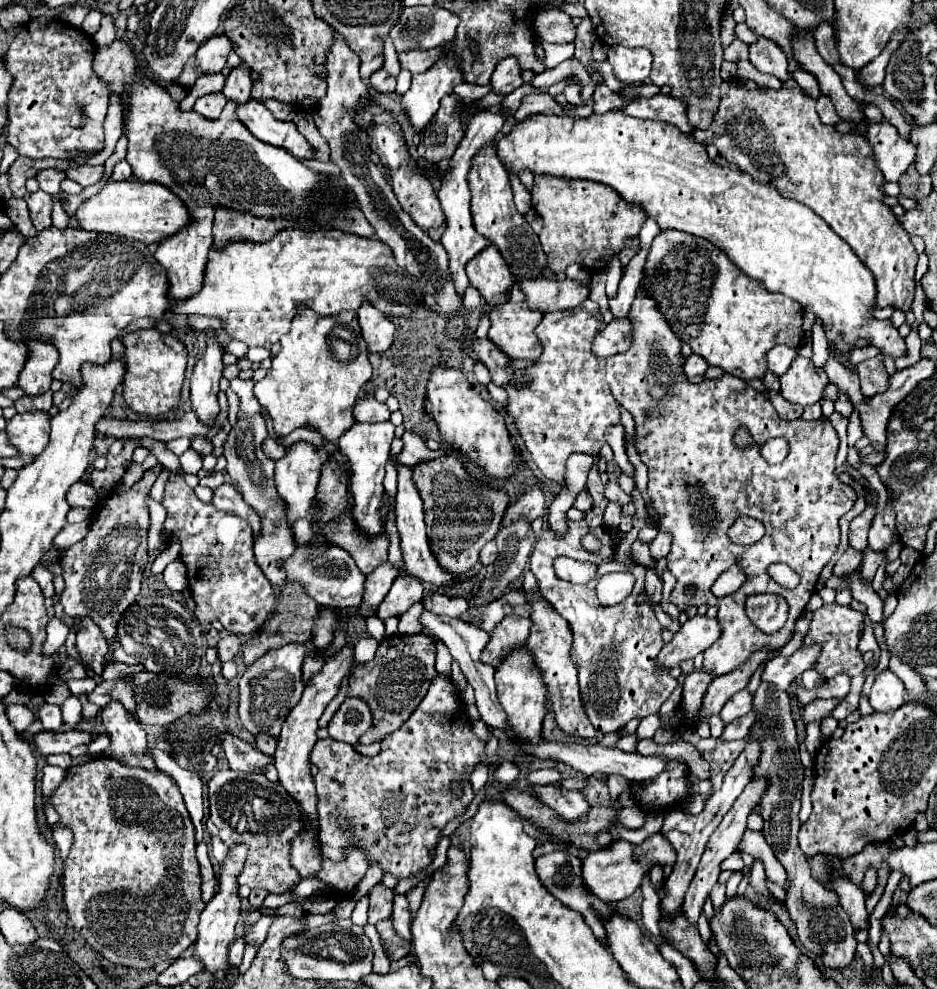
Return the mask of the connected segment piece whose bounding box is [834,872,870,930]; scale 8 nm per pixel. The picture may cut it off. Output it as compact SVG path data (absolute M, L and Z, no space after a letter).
M840 872L834 874L834 890L836 890L840 904L846 910L854 930L870 928L870 916L866 910L866 896L862 896L862 890L854 888L854 884L848 884L848 880L840 876Z

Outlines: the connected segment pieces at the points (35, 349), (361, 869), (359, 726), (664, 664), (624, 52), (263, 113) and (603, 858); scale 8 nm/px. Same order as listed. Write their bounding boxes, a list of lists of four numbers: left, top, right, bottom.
[[18,342,58,396],[316,842,368,894],[328,698,372,744],[654,616,720,670],[608,46,652,84],[236,100,312,158],[582,832,676,904]]

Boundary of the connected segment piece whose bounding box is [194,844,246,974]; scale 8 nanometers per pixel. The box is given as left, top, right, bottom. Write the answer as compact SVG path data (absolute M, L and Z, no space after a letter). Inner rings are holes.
M246 846L232 848L228 858L222 864L222 876L220 876L220 890L216 892L214 898L206 904L206 908L200 914L200 924L198 924L198 936L194 942L194 958L204 964L204 972L227 971L231 968L228 964L227 956L230 942L234 940L234 926L240 919L241 902L238 898L238 872L242 870L246 858Z

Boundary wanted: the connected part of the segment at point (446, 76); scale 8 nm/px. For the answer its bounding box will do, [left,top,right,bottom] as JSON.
[402,46,462,130]

